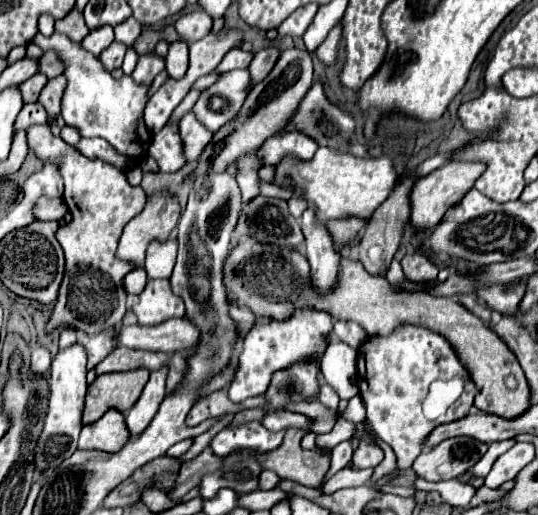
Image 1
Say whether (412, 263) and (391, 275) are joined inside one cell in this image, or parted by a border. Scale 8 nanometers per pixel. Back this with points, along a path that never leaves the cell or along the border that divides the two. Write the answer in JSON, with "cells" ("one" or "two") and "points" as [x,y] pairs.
{"cells":"two","points":[[400,262],[403,270],[403,275],[406,277],[406,280],[409,280],[411,283],[416,283]]}

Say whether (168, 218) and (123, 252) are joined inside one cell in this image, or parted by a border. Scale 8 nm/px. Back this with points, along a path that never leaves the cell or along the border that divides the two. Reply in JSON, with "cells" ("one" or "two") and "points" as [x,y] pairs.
{"cells":"one","points":[[161,231]]}

